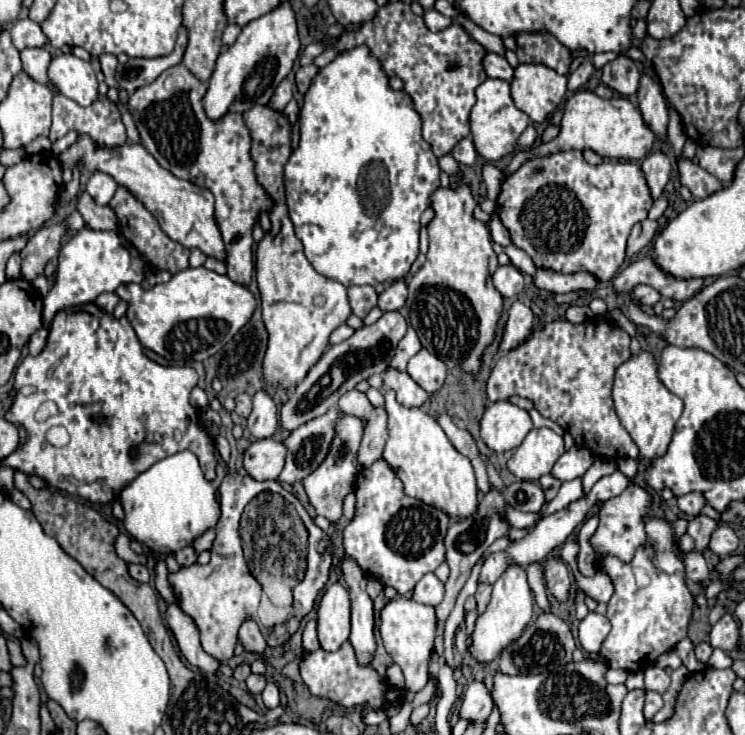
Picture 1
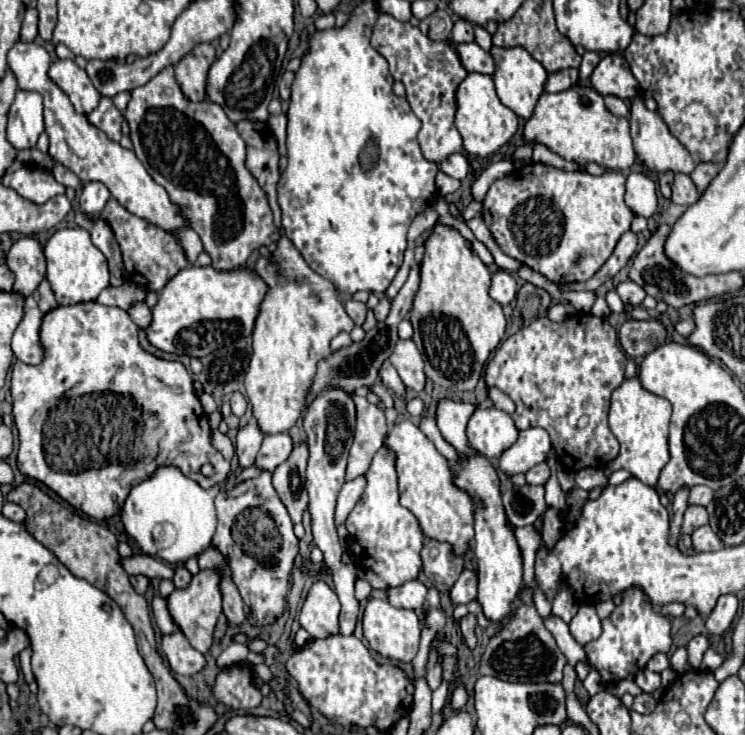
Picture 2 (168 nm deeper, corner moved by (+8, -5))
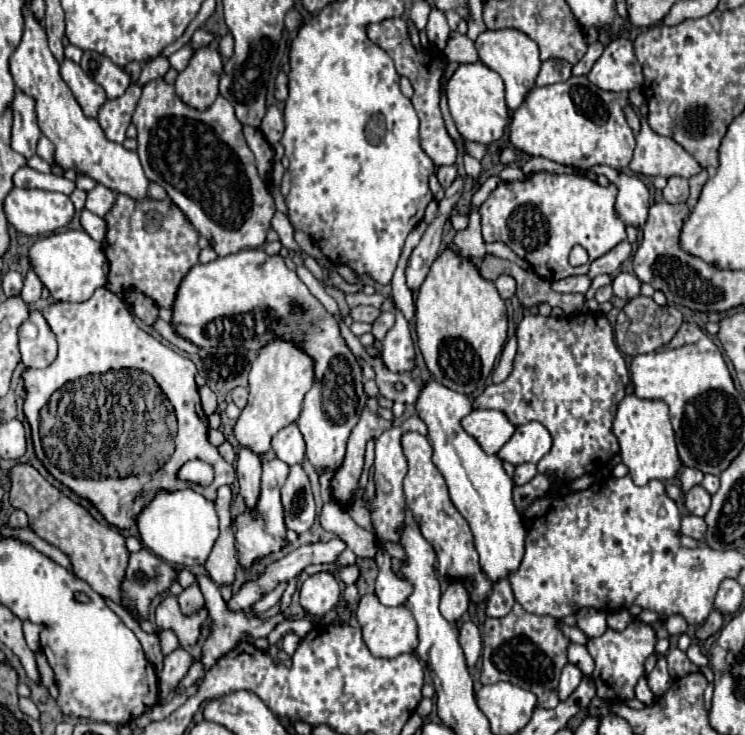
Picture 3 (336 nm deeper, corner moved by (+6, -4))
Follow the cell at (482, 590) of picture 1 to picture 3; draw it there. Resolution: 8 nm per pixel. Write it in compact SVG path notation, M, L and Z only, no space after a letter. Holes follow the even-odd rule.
M466 622L460 628L460 646L464 650L468 668L474 668L474 664L478 662L478 658L482 654L482 638L480 638L480 630L476 628L476 624Z

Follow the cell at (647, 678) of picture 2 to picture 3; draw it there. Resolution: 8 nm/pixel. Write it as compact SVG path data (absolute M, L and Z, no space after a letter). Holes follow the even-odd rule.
M660 656L656 668L648 674L648 686L654 692L654 696L662 696L668 688L670 688L670 674L668 674L668 666L666 666L666 658Z

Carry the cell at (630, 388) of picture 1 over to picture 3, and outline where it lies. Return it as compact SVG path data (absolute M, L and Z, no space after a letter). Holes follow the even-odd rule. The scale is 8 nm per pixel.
M634 394L626 396L614 420L614 434L620 442L622 462L628 466L634 484L644 486L648 480L672 480L680 470L682 462L674 442L674 430L668 416L668 406L660 400L640 400Z

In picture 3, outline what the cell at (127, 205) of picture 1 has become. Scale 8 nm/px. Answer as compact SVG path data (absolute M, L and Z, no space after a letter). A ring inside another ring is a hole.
M118 194L114 208L104 216L106 220L106 258L110 264L106 288L122 300L130 290L144 292L160 308L172 310L174 296L186 272L198 264L200 246L198 232L188 222L184 212L172 200L134 200ZM150 212L150 232L146 230L146 214Z

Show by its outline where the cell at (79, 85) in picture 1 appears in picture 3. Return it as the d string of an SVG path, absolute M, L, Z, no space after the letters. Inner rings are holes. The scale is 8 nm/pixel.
M64 60L60 64L60 74L62 74L64 82L70 86L72 94L78 100L78 104L82 106L84 114L88 118L96 118L100 106L106 100L104 88L98 86L90 76L86 76L86 72L82 72L82 68L72 60Z

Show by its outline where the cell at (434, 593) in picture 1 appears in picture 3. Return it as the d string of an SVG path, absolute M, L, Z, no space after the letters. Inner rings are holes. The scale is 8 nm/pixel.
M380 550L376 554L376 564L378 564L378 578L376 578L376 596L384 606L400 606L406 602L406 598L412 592L412 586L396 576L390 570L388 564L388 552Z

